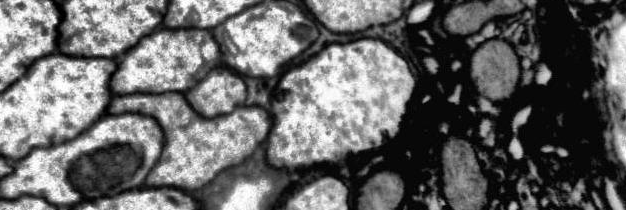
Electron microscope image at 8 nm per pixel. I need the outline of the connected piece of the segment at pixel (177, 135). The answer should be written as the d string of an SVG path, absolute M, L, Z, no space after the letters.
M179 92L165 94L129 94L113 96L107 114L121 112L141 112L143 116L153 116L161 130L165 132L165 144L159 162L149 172L145 184L149 188L171 186L183 192L193 192L209 184L225 168L241 164L269 134L269 112L253 106L237 106L231 114L217 118L201 118Z

